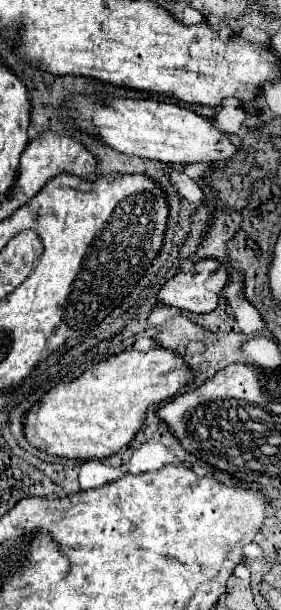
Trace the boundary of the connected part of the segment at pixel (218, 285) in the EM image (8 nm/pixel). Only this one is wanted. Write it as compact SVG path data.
M205 258L167 280L157 294L157 302L161 306L175 306L181 310L207 314L215 310L219 292L227 286L227 282L227 270L219 262Z

